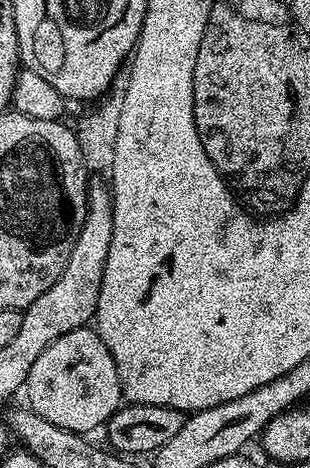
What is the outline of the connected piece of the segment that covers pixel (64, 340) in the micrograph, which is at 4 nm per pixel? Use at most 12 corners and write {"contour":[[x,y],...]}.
{"contour":[[91,326],[30,369],[27,406],[77,433],[122,406],[114,357]]}

